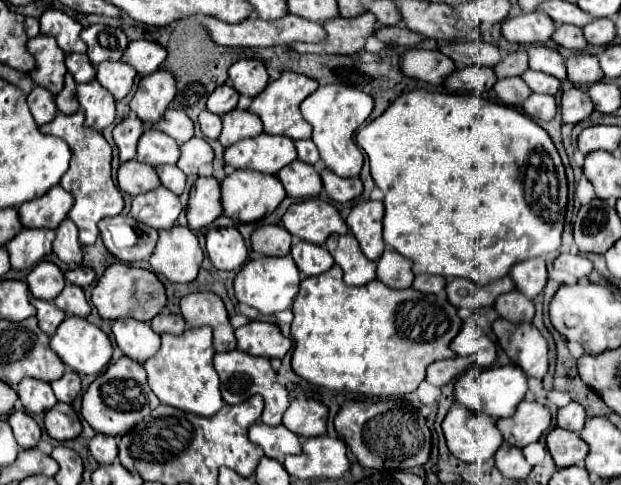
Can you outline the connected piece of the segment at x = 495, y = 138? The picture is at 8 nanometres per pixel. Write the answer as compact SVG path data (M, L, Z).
M413 90L413 92L401 94L379 118L363 126L357 132L357 144L363 148L363 152L369 158L371 176L375 184L385 192L383 240L387 247L397 250L401 256L413 262L415 274L437 274L437 276L445 276L447 280L459 276L459 278L469 278L475 284L485 286L509 274L513 264L529 260L529 258L545 256L549 252L555 252L561 246L563 220L565 220L565 208L567 208L567 178L563 172L563 164L549 134L529 116L521 114L519 110L505 104L483 100L475 94L445 94L445 92Z

